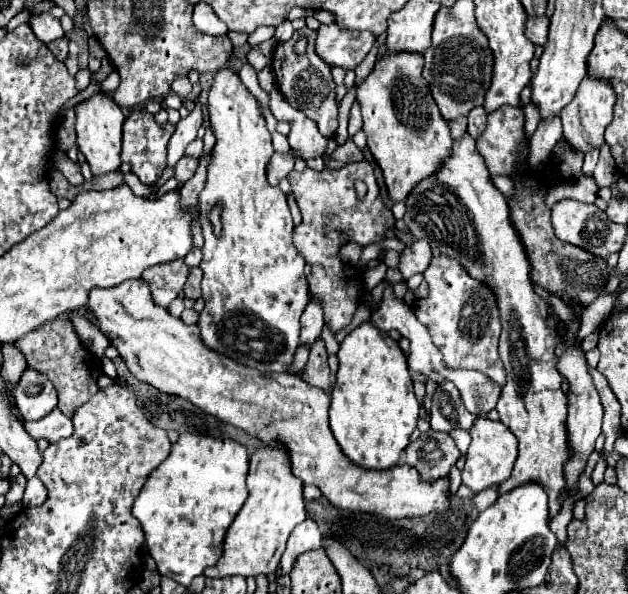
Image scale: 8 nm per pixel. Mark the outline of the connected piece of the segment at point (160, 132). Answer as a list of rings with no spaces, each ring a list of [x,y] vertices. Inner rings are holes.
[[[134,110],[126,122],[124,122],[124,138],[122,138],[122,162],[128,162],[132,164],[132,172],[140,178],[142,184],[152,184],[160,174],[162,170],[166,168],[166,146],[168,146],[168,140],[174,132],[174,126],[172,124],[166,124],[164,128],[156,124],[154,116],[148,114],[148,112],[140,112],[140,110]]]

